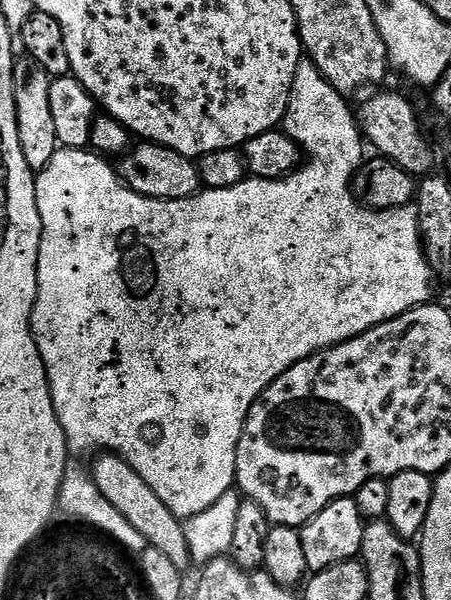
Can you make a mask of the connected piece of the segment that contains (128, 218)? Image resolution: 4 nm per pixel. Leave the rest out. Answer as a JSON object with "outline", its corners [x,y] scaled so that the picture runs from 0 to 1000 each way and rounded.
{"outline":[[[674,97],[663,103],[661,115],[656,117],[656,130],[647,137],[643,168],[634,178],[630,218],[634,225],[647,228],[652,235],[665,242],[676,267],[661,285],[650,287],[643,293],[634,295],[632,300],[548,297],[534,300],[523,310],[514,310],[512,313],[457,313],[455,317],[441,318],[437,327],[419,327],[406,333],[348,333],[346,330],[313,327],[295,320],[290,313],[282,313],[279,308],[271,305],[255,275],[251,280],[251,277],[244,275],[251,272],[246,272],[233,258],[186,247],[142,245],[131,245],[129,255],[115,263],[115,270],[106,270],[106,277],[95,287],[82,288],[75,308],[80,310],[80,337],[89,350],[93,395],[89,397],[89,423],[84,425],[84,500],[75,505],[75,522],[67,532],[67,555],[75,558],[75,568],[89,583],[89,597],[102,612],[102,628],[111,638],[115,670],[120,672],[120,682],[129,692],[133,710],[146,725],[149,742],[220,740],[226,750],[233,750],[237,755],[273,760],[275,765],[297,778],[302,790],[310,790],[310,797],[319,797],[319,803],[328,803],[328,810],[337,810],[346,830],[355,830],[355,837],[364,837],[364,843],[373,843],[373,850],[381,850],[381,857],[390,857],[397,863],[419,863],[443,857],[443,850],[461,850],[461,843],[470,843],[470,837],[479,837],[479,830],[488,830],[488,823],[508,820],[521,812],[523,750],[528,748],[528,738],[532,737],[537,718],[545,708],[545,698],[563,672],[581,662],[585,650],[594,650],[594,643],[603,643],[603,637],[612,637],[612,630],[621,630],[621,623],[630,623],[647,610],[656,610],[685,593],[698,593],[703,587],[718,587],[725,580],[741,580],[747,573],[763,572],[765,567],[789,563],[798,557],[814,553],[820,547],[831,547],[834,542],[849,540],[854,533],[867,533],[887,523],[909,520],[918,513],[929,513],[936,507],[947,505],[947,502],[956,498],[953,465],[958,465],[958,455],[953,452],[953,440],[945,435],[945,425],[936,422],[936,397],[927,390],[925,352],[920,352],[916,345],[907,345],[863,347],[860,350],[840,353],[836,347],[809,345],[785,332],[780,308],[785,295],[794,292],[807,272],[807,258],[803,260],[807,228],[794,212],[787,188],[780,185],[780,180],[767,175],[767,167],[769,162],[761,158],[761,155],[747,153],[745,148],[718,132],[705,112],[701,112],[690,100]]]}

